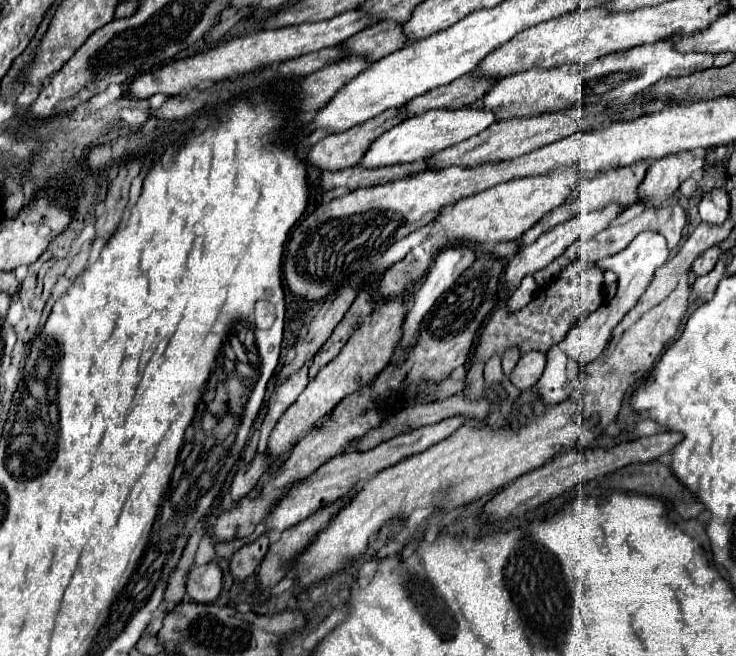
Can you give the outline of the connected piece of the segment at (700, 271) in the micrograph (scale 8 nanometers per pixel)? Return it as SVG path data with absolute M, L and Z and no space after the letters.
M710 247L710 249L706 249L704 253L700 253L696 259L694 259L694 263L692 263L692 273L694 275L706 275L708 271L712 271L712 267L716 265L716 261L718 261L718 257L720 257L720 249L718 247Z

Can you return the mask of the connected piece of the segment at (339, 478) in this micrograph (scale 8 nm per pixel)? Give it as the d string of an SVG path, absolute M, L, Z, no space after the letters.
M452 417L452 419L444 419L436 425L428 425L428 427L420 427L412 433L404 433L404 435L398 435L390 441L384 441L380 443L378 447L374 449L368 449L364 453L358 453L358 451L348 451L346 455L336 455L334 459L330 459L328 463L324 463L316 473L312 473L310 477L306 477L304 481L296 483L288 495L272 509L270 517L268 517L268 523L270 523L270 531L284 531L292 525L298 525L300 521L308 519L310 515L314 515L316 511L320 511L322 507L330 505L330 503L336 503L344 497L350 495L350 491L356 491L364 481L372 479L378 471L390 467L390 465L396 465L400 463L402 459L408 459L416 453L422 453L424 449L436 445L438 441L446 439L448 435L452 435L460 425L464 423L464 417Z

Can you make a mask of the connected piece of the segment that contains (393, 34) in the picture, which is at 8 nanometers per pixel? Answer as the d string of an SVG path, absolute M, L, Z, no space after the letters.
M384 21L372 27L362 29L360 33L352 35L338 47L344 55L360 55L368 63L374 63L406 45L404 35L400 35L400 25L392 21Z

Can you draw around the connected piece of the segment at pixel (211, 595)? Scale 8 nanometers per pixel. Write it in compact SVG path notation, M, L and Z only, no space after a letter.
M216 561L192 567L186 581L186 593L196 603L214 603L222 591L222 569Z

